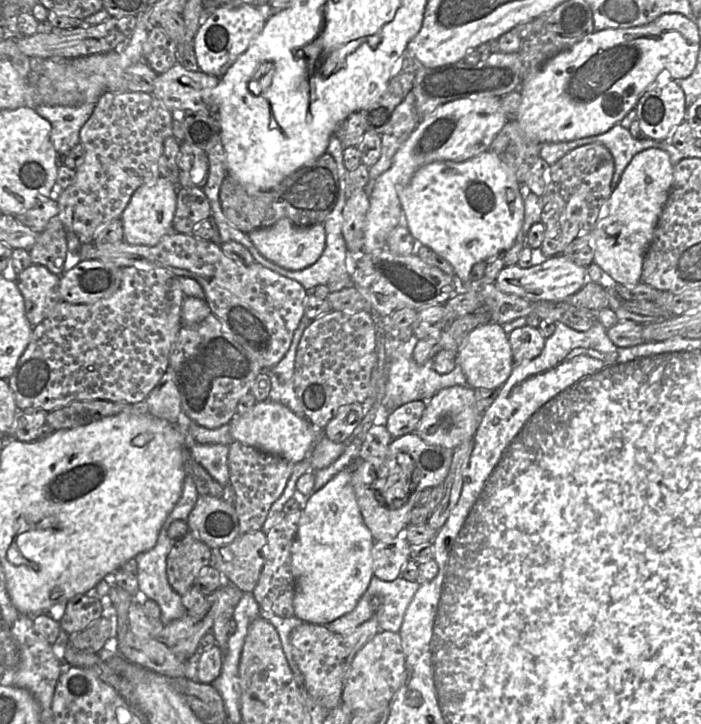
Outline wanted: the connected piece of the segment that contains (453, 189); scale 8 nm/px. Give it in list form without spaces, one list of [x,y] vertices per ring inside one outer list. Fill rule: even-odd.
[[[491,151],[466,161],[436,161],[419,168],[408,185],[399,192],[404,223],[418,244],[444,257],[454,268],[465,288],[481,289],[482,281],[471,281],[470,272],[478,262],[502,256],[517,241],[524,222],[524,198],[521,183],[513,171]]]

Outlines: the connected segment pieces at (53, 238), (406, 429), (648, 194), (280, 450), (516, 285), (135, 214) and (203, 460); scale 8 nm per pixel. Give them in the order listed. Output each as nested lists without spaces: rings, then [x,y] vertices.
[[[59,217],[50,219],[28,251],[32,264],[43,265],[56,275],[61,275],[69,267],[65,228]]]
[[[415,400],[400,406],[389,413],[386,429],[393,438],[413,433],[426,407],[427,401],[424,400]]]
[[[648,148],[637,153],[624,170],[617,187],[601,207],[597,222],[589,233],[594,237],[594,263],[609,280],[621,285],[636,285],[641,282],[644,258],[673,184],[673,167],[668,153],[662,149]]]
[[[270,399],[257,402],[244,415],[236,415],[229,424],[233,440],[293,463],[305,459],[319,439],[318,431],[305,417],[296,415],[285,405]]]
[[[556,255],[529,268],[505,266],[498,274],[495,284],[502,292],[529,301],[564,302],[576,294],[587,281],[586,267],[576,264],[564,255]]]
[[[161,175],[136,189],[120,217],[124,241],[129,244],[153,246],[172,231],[177,193],[178,187]]]
[[[189,433],[186,434],[186,439],[192,457],[208,471],[212,478],[223,486],[230,483],[229,446],[200,444]]]

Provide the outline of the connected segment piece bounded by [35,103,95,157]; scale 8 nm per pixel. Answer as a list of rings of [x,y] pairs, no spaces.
[[[94,103],[80,106],[39,105],[36,112],[51,124],[51,142],[59,157],[80,143],[80,129],[90,118]]]

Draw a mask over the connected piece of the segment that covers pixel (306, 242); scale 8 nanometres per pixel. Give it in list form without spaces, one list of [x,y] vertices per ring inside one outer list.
[[[281,218],[268,227],[254,229],[248,236],[265,258],[283,268],[295,271],[314,264],[322,255],[326,243],[323,224],[297,227],[287,218]]]

